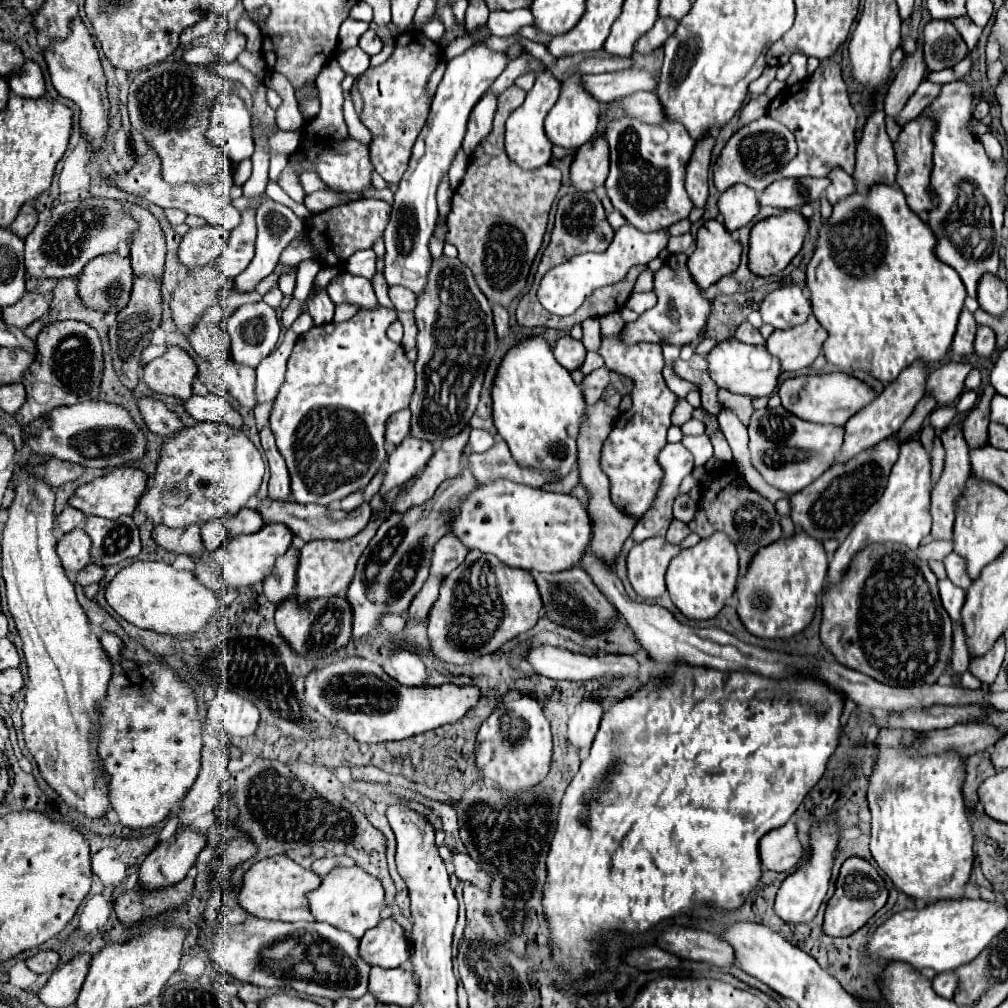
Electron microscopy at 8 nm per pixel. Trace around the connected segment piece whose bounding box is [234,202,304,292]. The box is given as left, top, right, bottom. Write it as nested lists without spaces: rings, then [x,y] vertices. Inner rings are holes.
[[[262,202],[256,210],[256,224],[258,224],[258,238],[256,238],[256,256],[252,260],[252,264],[234,280],[234,288],[238,292],[254,292],[258,282],[262,278],[266,278],[268,274],[274,272],[280,254],[284,252],[284,248],[298,238],[298,234],[304,230],[304,222],[286,206],[278,204],[278,202]]]

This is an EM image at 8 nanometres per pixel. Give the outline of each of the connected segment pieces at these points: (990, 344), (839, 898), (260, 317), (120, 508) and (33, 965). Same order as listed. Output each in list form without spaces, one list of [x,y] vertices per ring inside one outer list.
[[[978,326],[978,332],[976,332],[976,340],[974,340],[974,348],[976,348],[976,354],[980,358],[990,358],[990,354],[994,352],[994,332],[988,328],[988,326]]]
[[[848,858],[840,868],[840,876],[836,880],[836,892],[826,906],[824,932],[828,936],[854,934],[886,904],[886,898],[888,898],[888,890],[884,886],[882,876],[876,872],[876,868],[862,858]]]
[[[254,302],[254,304],[240,306],[234,314],[228,316],[226,332],[230,336],[230,352],[234,362],[256,368],[276,348],[280,336],[280,322],[276,318],[274,308],[270,308],[266,302]]]
[[[116,466],[108,474],[80,486],[74,492],[74,496],[68,500],[68,504],[82,510],[86,516],[102,516],[102,518],[112,518],[114,520],[118,516],[132,514],[136,510],[136,500],[144,492],[146,482],[148,482],[148,476],[144,474],[144,470],[132,468],[132,466]]]
[[[42,950],[38,954],[34,954],[32,958],[26,960],[26,966],[34,972],[34,974],[44,974],[44,972],[54,972],[58,968],[60,956],[54,950]]]

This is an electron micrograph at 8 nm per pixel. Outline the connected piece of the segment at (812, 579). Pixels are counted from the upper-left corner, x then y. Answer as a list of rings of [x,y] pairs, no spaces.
[[[796,532],[788,540],[778,540],[772,548],[764,548],[752,560],[744,580],[738,580],[736,610],[746,630],[766,640],[786,640],[802,632],[816,614],[818,596],[824,590],[828,560],[818,540]]]

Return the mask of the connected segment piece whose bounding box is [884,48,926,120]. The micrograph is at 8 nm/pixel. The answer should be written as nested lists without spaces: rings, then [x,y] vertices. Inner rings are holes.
[[[918,48],[912,58],[906,56],[902,68],[896,72],[896,76],[888,88],[888,94],[884,100],[886,116],[890,116],[892,120],[898,120],[902,108],[906,106],[910,96],[916,92],[916,88],[924,80],[924,74],[926,74],[926,64],[922,58],[922,48]]]

